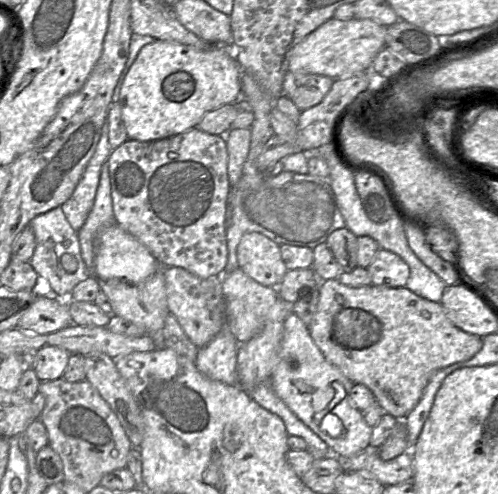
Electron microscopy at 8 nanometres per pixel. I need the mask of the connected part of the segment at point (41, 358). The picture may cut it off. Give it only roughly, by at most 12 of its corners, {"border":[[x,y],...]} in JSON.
{"border":[[58,346],[33,353],[40,381],[62,377],[70,353]]}

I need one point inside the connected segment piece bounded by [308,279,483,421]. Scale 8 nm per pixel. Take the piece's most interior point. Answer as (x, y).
(391, 340)

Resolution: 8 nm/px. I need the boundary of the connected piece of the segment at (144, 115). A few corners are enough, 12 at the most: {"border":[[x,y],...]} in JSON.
{"border":[[154,40],[118,101],[128,140],[196,128],[241,98],[231,45]]}

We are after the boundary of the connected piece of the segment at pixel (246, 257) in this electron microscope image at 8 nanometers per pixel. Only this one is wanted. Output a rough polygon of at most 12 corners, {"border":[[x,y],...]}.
{"border":[[256,232],[237,246],[238,268],[277,288],[288,271],[280,246]]}

